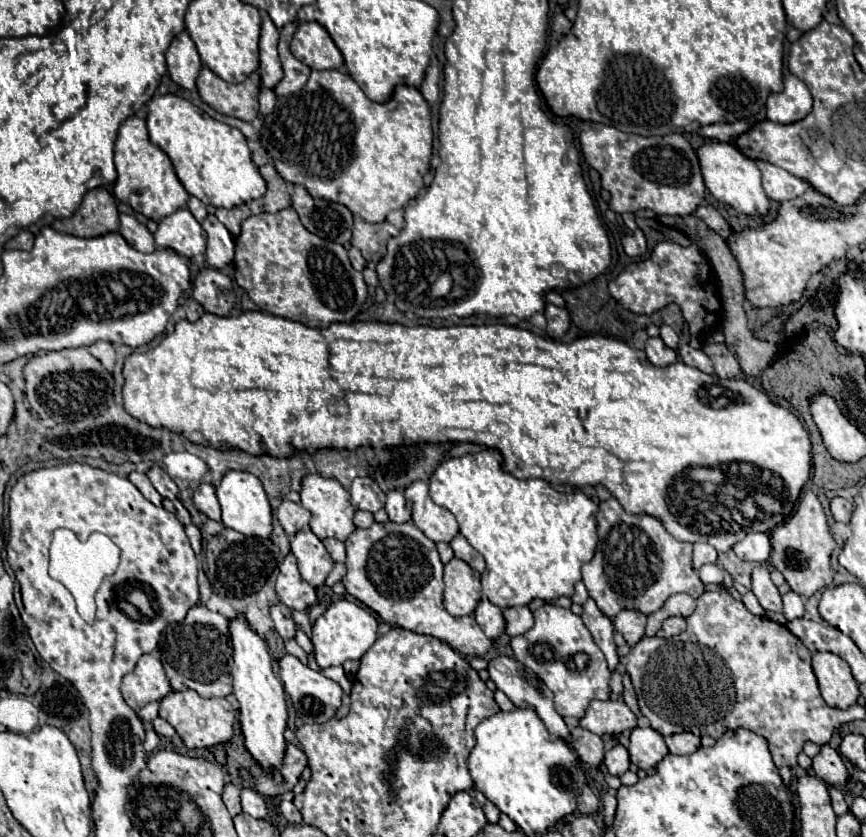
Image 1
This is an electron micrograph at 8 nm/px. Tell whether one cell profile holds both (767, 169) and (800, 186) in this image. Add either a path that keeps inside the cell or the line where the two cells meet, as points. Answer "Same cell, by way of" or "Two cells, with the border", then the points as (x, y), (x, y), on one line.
Same cell, by way of (782, 179)

